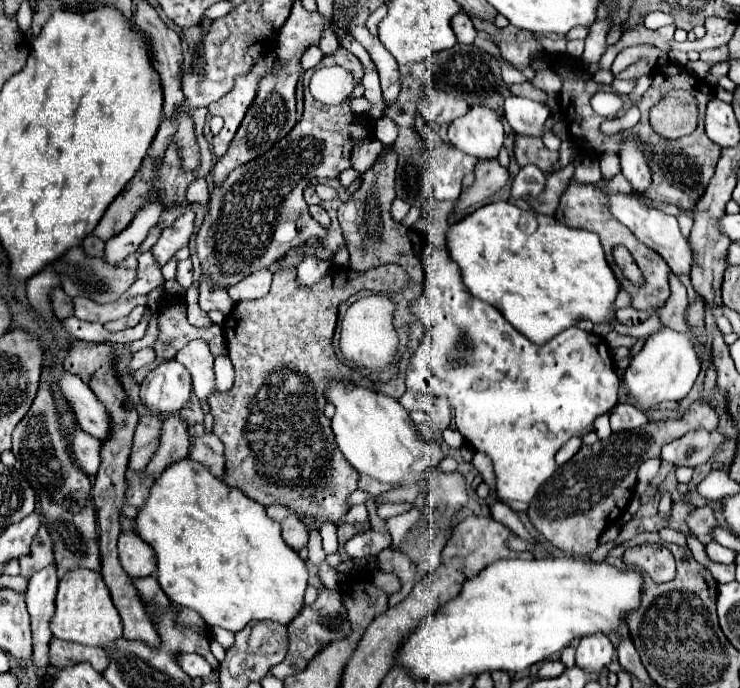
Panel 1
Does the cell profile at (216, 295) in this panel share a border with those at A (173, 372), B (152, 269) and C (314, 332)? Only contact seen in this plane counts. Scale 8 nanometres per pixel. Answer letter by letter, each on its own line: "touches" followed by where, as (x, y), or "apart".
A: apart
B: apart
C: touches (231, 309)

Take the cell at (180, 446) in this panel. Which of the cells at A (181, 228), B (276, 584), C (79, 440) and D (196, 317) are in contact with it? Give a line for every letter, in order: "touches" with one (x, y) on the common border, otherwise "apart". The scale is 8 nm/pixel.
A: apart
B: touches (170, 466)
C: apart
D: apart

